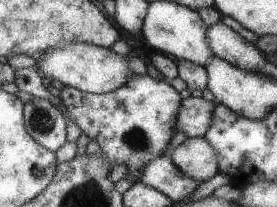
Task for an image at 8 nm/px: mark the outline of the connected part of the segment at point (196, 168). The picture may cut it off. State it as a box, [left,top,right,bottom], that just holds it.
[169,137,220,180]

